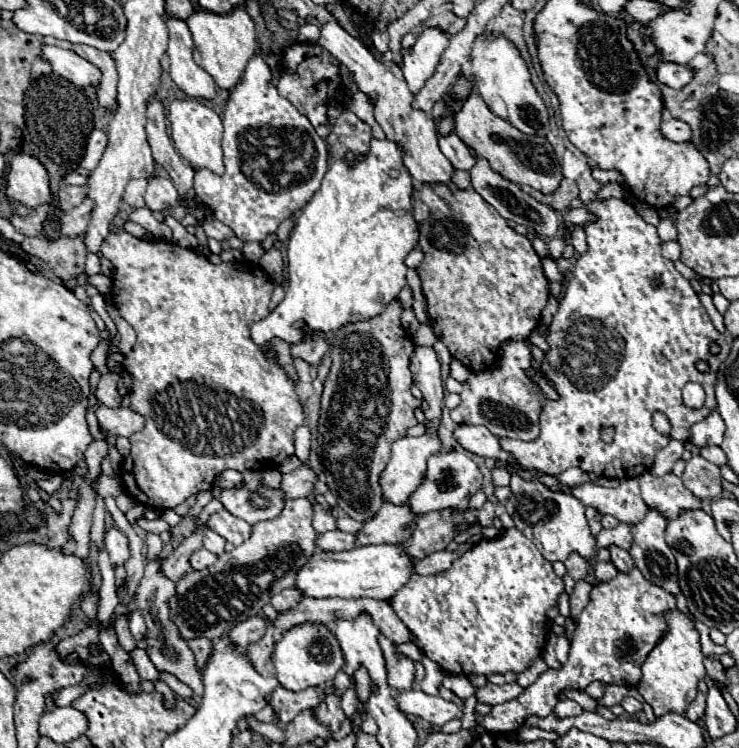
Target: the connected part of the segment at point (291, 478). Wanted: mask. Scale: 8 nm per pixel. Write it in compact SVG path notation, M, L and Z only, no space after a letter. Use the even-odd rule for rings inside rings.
M307 462L303 466L299 466L297 470L283 474L281 480L281 490L287 494L287 498L299 498L299 496L311 496L313 486L317 482L315 472L307 466Z

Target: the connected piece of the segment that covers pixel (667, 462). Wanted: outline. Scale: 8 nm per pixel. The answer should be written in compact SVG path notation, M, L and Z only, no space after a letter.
M669 442L663 450L657 452L657 458L655 458L655 464L651 468L651 474L653 476L663 476L663 474L669 474L673 470L673 464L681 458L685 450L685 442Z

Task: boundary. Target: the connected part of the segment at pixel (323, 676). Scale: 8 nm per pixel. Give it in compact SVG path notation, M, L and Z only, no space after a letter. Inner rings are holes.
M303 624L287 630L283 638L275 644L273 664L279 684L287 690L299 692L311 686L323 686L325 682L333 680L335 674L343 668L343 652L339 650L337 638L325 626Z

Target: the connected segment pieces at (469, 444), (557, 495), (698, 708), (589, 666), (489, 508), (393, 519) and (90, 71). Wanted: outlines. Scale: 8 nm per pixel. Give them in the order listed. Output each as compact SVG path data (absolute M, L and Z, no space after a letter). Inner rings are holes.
M461 424L455 430L455 438L459 440L459 444L465 450L469 450L469 452L473 452L477 456L495 458L495 460L501 460L501 462L509 462L511 466L521 468L521 470L527 470L531 474L539 474L541 472L541 470L531 470L531 468L519 466L519 462L515 462L515 458L511 458L511 454L507 454L499 446L499 438L495 434L491 434L485 426L465 426L465 424Z
M517 470L511 476L511 490L513 496L505 502L505 508L509 516L513 518L515 526L537 544L537 548L543 552L543 556L549 562L565 560L569 554L577 552L581 558L591 560L597 556L595 536L589 530L587 518L585 518L585 506L573 496L565 492L551 492L543 484L529 482L517 474Z
M701 680L701 682L699 682L699 694L697 694L697 698L691 702L691 706L689 706L687 714L685 714L689 720L697 722L697 720L705 714L705 698L707 698L707 684Z
M631 568L631 572L627 574L619 572L613 580L593 586L591 600L579 614L579 624L571 640L567 664L563 664L559 670L549 668L539 676L535 684L527 686L517 700L493 706L489 714L477 718L477 724L487 728L489 732L517 732L527 714L535 714L541 718L551 714L561 690L583 690L595 680L603 684L635 686L641 678L641 664L667 632L663 614L675 608L675 596L647 582L639 568Z
M487 500L484 505L478 510L477 518L482 525L492 526L492 521L495 517L495 505Z
M383 502L377 516L365 522L363 530L357 536L357 546L369 544L401 544L411 536L411 526L415 526L417 514L411 514L411 508L405 504L391 506Z
M43 46L41 56L53 66L53 70L59 76L67 78L75 86L95 86L101 80L101 70L87 62L85 58L81 58L79 54L75 54L73 50Z

